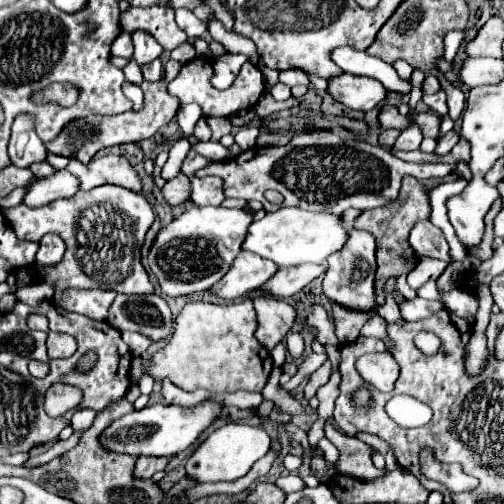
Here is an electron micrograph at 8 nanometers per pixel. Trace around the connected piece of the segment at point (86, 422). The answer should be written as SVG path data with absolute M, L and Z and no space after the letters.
M79 408L71 418L73 430L77 432L77 430L83 430L83 428L89 428L93 424L95 416L97 416L97 412L93 408Z

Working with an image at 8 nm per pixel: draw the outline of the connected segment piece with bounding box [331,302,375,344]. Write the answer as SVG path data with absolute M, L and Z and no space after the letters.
M331 302L331 320L335 324L335 334L339 338L339 342L351 342L357 338L361 326L371 318L375 316L373 310L367 310L367 312L361 312L361 310L351 310L351 308L345 308L341 304L335 304Z

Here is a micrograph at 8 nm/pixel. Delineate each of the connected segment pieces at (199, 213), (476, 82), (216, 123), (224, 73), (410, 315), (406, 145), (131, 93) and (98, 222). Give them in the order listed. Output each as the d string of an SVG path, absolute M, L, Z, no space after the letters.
M193 206L163 226L147 258L163 294L187 296L207 290L217 280L221 280L239 254L251 220L253 216L245 210L229 210L223 206Z
M467 58L459 68L459 80L469 88L497 84L499 80L503 80L503 60Z
M203 116L203 118L205 118L205 122L209 124L209 128L213 132L213 136L211 136L213 142L219 142L221 136L231 132L231 122L227 118L217 118L217 116Z
M223 54L223 56L217 56L213 60L213 78L211 78L211 84L217 88L217 90L227 90L235 76L239 74L243 62L247 62L247 56L243 54Z
M423 298L417 300L407 300L403 304L399 304L399 312L405 320L423 320L425 316L435 314L439 308L445 308L441 302L429 302Z
M409 126L401 132L401 136L397 138L395 142L395 148L397 150L417 150L419 144L421 144L423 136L421 136L421 130L417 126Z
M123 82L123 94L125 94L129 100L133 100L133 108L135 108L135 110L141 108L141 104L143 104L143 90L141 90L139 86L135 86L135 84L131 84L131 82Z
M97 186L89 192L77 192L71 198L55 200L43 208L15 206L5 212L15 224L15 234L27 240L41 240L47 232L59 234L67 244L65 256L55 266L39 268L39 278L53 284L55 290L113 290L117 294L151 294L153 284L141 266L141 246L145 232L153 224L149 202L123 186Z

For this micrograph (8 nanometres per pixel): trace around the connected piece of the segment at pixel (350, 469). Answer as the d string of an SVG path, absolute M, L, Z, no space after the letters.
M325 424L325 436L335 444L335 448L339 450L339 460L335 464L335 470L341 474L349 474L355 476L359 480L367 480L367 478L377 478L381 476L385 470L377 470L371 462L371 448L353 438L347 436L345 432L337 430L331 424Z

